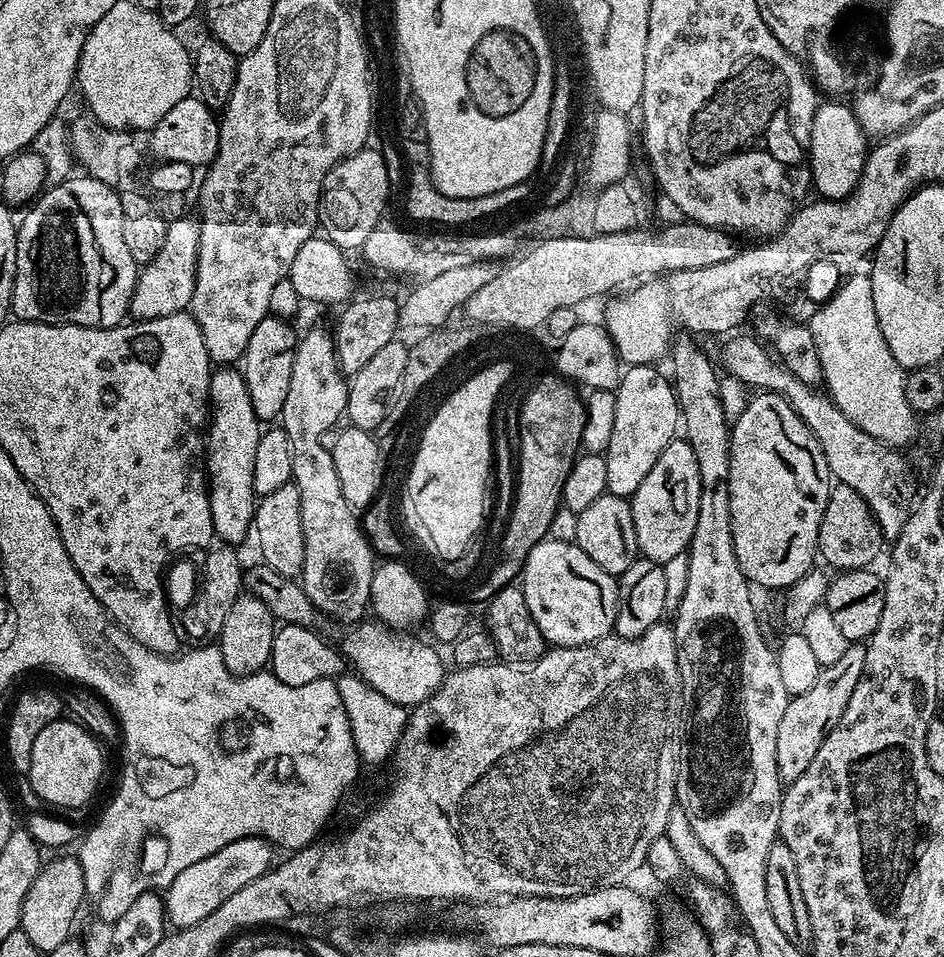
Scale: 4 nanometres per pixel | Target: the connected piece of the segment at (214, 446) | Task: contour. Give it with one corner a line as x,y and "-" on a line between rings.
220,366
213,371
208,399
210,419
205,439
205,469
212,529
221,543
238,546
247,534
249,537
255,521
254,457
262,426
254,412
254,402
250,402
244,376
235,367

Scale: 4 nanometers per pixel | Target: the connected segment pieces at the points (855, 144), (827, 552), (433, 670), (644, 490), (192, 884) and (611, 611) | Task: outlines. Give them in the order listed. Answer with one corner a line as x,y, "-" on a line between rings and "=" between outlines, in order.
821,103
814,114
806,153
808,166
812,170
811,187
815,195
825,200
846,199
862,178
864,157
869,151
869,141
860,129
855,111
849,105
847,108
844,104
=
837,483
828,493
826,510
822,514
822,522
818,530
819,559
833,564
836,570
864,570
876,560
880,547
884,544
884,536
880,533
881,523
868,509
868,502
850,486
=
363,620
347,629
346,636
340,643
340,651
353,671
368,685
375,688
382,696
405,708
413,708
425,701
440,688
446,675
446,667
441,656
428,644
418,638
410,638
404,634
400,638
385,625
376,620
=
677,438
672,440
658,454
658,462
650,469
650,474
642,481
642,486
630,498
632,506
632,522
636,535
636,546
639,555
655,564
671,565
675,556
683,557
688,550
690,538
694,538
694,525
698,522
698,498
700,497
700,475
698,474
698,458
694,458
694,450
687,439
=
243,836
241,840
230,842
222,846
210,858
202,858
202,862
194,862
194,866
186,866
174,882
163,893
166,920
173,929
194,926
206,918
206,914
214,914
230,894
238,894
242,886
254,882
262,874
266,874
273,867
273,845
263,836
=
551,538
539,540
524,559
522,575
526,606
530,606
530,614
534,622
538,622
538,630
542,630
549,645
557,648
586,648
615,629
617,577
602,570
602,566
598,566
598,562
594,562
594,558
590,558
590,554
586,554
576,543
558,542

